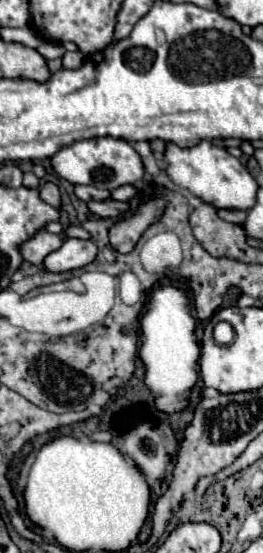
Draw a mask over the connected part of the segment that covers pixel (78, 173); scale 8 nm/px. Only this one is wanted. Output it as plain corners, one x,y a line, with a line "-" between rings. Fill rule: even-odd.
97,137
97,139
83,139
75,141
69,147
63,147
51,157
53,169
75,185
93,185
99,189
117,189
127,183
135,183
143,179
143,163
139,153
123,139
113,137

